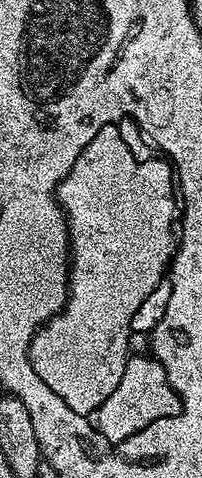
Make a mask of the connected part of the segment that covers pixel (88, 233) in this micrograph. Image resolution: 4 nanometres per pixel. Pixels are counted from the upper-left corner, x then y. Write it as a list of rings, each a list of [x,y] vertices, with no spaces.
[[[106,129],[106,133],[102,133],[102,137],[98,137],[98,141],[94,141],[94,145],[84,147],[84,151],[80,155],[80,159],[76,159],[72,171],[68,171],[66,178],[58,184],[56,196],[59,205],[66,213],[66,226],[70,229],[70,289],[63,312],[50,318],[45,325],[37,330],[29,347],[29,361],[32,363],[36,375],[39,375],[40,379],[44,379],[44,383],[48,383],[48,387],[52,387],[52,391],[56,391],[56,395],[60,395],[60,399],[64,399],[64,403],[68,403],[68,407],[72,407],[72,411],[83,415],[97,414],[104,399],[108,399],[108,395],[112,395],[112,391],[116,391],[116,383],[120,383],[120,378],[130,363],[130,354],[128,355],[128,353],[133,334],[132,317],[138,311],[138,307],[144,303],[148,296],[152,295],[154,289],[163,284],[176,248],[176,174],[171,162],[166,159],[137,161],[133,151],[126,146],[126,140],[124,133],[114,133],[114,129]]]

